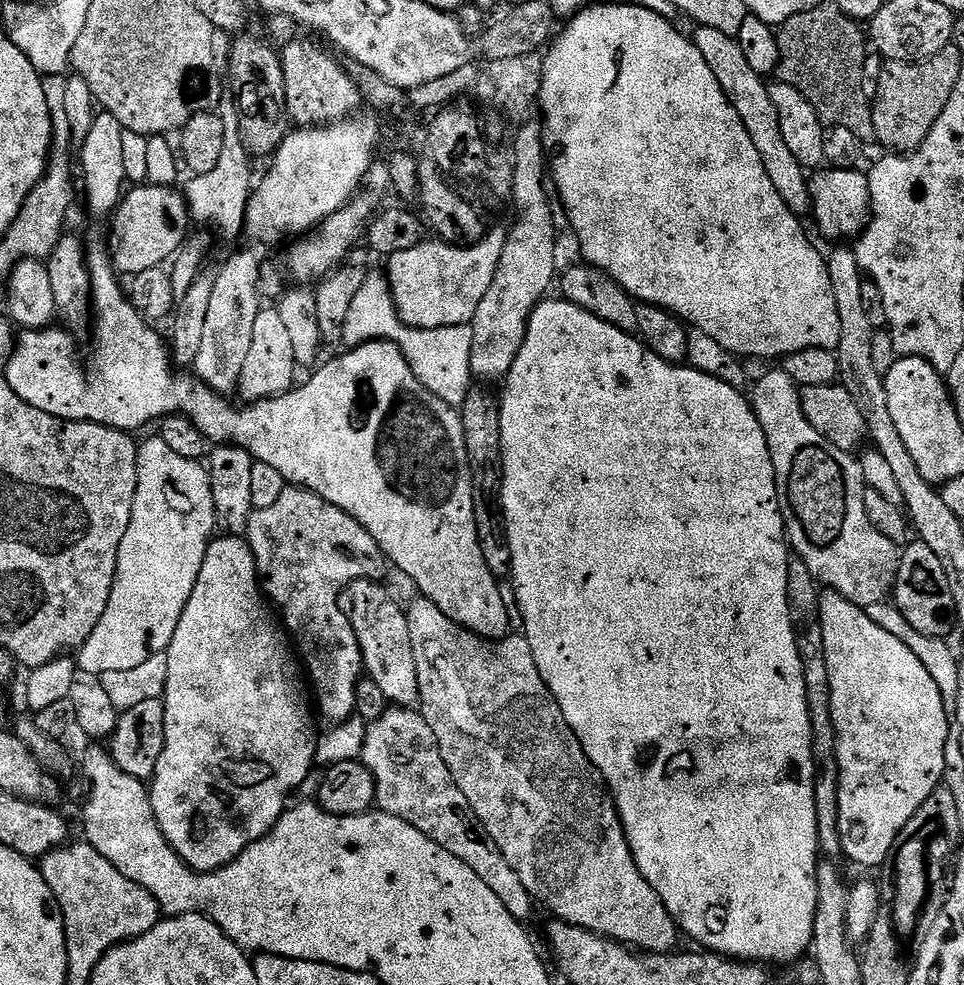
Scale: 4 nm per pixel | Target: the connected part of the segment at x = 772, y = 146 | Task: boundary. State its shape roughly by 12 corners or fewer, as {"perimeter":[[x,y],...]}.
{"perimeter":[[735,36],[694,39],[792,212],[812,206],[805,167],[786,146],[765,77]]}

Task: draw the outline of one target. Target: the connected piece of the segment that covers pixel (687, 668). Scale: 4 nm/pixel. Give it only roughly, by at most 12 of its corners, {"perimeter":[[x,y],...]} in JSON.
{"perimeter":[[563,298],[499,397],[542,682],[717,956],[812,947],[741,389]]}

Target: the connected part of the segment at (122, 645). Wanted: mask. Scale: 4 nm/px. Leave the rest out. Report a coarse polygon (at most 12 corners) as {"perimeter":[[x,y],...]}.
{"perimeter":[[158,438],[110,602],[93,678],[167,652],[218,527],[209,469]]}

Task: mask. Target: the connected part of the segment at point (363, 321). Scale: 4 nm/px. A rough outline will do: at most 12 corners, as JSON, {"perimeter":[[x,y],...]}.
{"perimeter":[[370,274],[346,313],[343,343],[388,340],[442,402],[474,384],[466,324],[411,328],[387,275]]}

